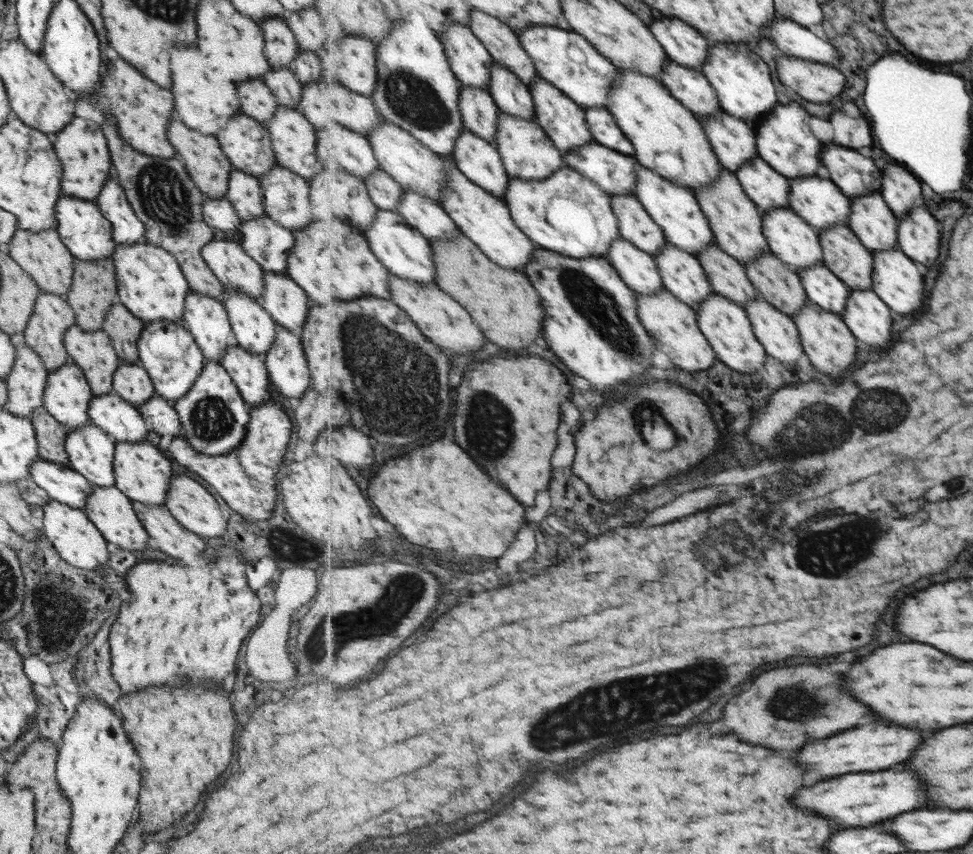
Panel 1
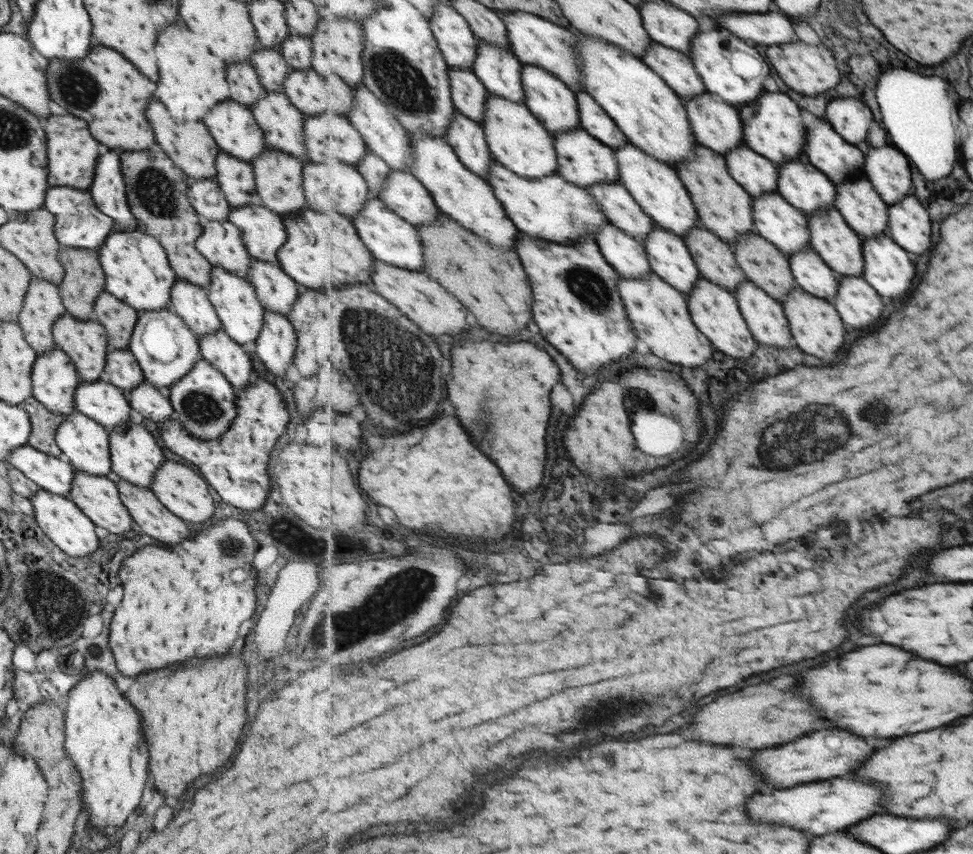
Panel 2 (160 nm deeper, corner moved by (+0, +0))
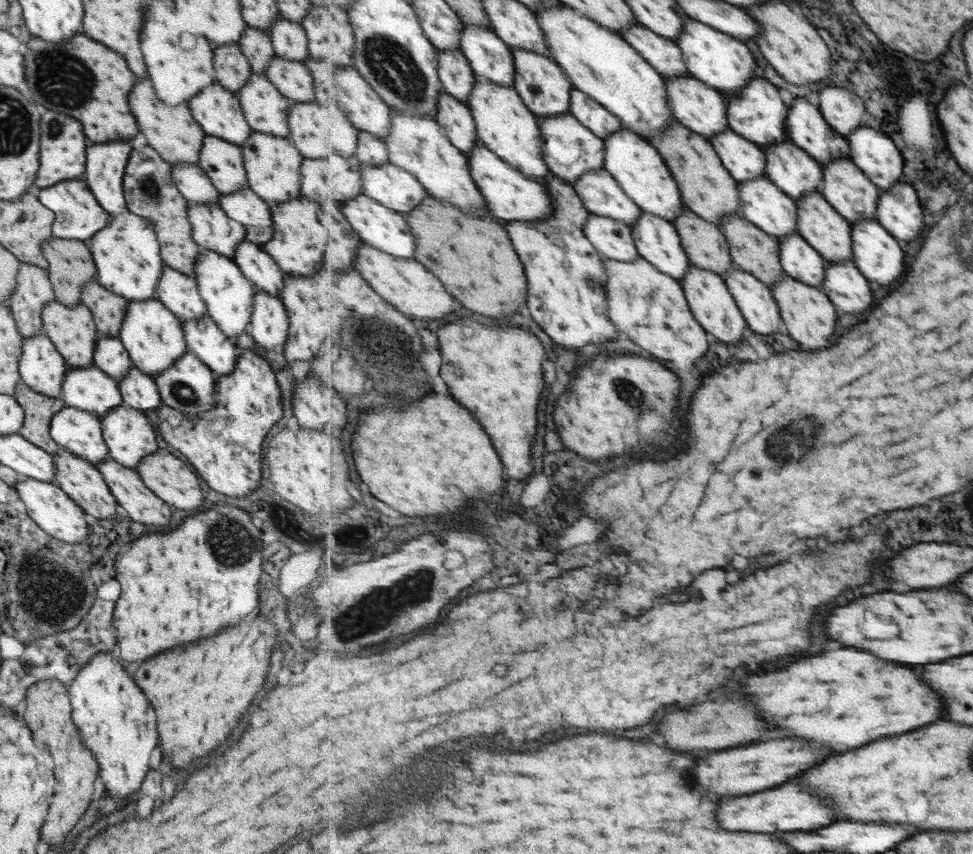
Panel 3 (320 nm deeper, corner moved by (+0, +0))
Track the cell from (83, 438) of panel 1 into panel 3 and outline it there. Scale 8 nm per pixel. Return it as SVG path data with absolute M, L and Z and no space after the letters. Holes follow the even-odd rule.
M63 406L51 417L48 429L61 450L93 464L108 458L100 419L91 413Z

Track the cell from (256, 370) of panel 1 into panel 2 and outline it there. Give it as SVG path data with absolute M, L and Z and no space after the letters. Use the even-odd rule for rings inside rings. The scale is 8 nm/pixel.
M222 329L213 331L213 334L197 337L197 344L200 358L223 374L235 391L246 387L249 380L256 376L249 355Z

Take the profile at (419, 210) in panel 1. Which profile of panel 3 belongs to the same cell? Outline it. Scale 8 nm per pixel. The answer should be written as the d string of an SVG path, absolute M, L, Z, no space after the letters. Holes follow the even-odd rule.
M390 162L360 167L364 193L391 210L410 215L429 194L416 175Z

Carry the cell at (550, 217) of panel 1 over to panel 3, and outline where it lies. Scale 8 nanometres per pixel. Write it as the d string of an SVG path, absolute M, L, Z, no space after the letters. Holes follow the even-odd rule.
M480 144L473 154L468 157L473 178L476 179L480 191L485 194L489 208L495 216L505 218L505 220L523 220L523 222L535 222L535 220L545 220L556 212L555 202L551 200L551 191L543 182L529 178L512 164L505 162L499 155L489 150L485 145Z

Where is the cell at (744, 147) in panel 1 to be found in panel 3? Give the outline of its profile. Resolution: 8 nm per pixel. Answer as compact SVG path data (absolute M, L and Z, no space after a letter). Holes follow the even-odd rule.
M692 76L666 80L668 82L669 105L672 107L673 114L676 115L675 120L707 138L715 136L727 128L731 129L728 124L727 103L721 92Z

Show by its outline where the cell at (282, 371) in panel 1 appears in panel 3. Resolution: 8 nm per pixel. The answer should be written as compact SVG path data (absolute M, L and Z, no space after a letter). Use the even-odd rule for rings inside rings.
M255 291L249 320L245 331L256 346L268 351L281 352L287 340L288 320L280 299Z

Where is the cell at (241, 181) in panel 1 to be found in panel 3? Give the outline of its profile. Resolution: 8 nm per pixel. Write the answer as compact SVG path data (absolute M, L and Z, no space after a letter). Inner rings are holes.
M209 135L203 139L197 165L219 194L231 194L247 187L240 148Z

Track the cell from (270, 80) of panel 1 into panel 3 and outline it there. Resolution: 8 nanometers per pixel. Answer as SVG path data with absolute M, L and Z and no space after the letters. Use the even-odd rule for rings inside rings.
M247 27L241 33L236 45L249 63L251 72L264 75L264 68L271 57L275 56L268 33Z

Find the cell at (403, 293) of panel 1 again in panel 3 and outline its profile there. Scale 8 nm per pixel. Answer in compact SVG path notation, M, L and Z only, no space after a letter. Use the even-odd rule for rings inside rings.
M363 242L359 248L361 256L357 257L357 270L371 280L369 284L387 302L397 306L402 313L409 314L411 318L419 316L421 320L435 320L435 318L445 318L455 310L455 298L445 290L445 286L439 282L435 274L431 274L421 262L415 258L406 259L393 256L383 252L370 244Z

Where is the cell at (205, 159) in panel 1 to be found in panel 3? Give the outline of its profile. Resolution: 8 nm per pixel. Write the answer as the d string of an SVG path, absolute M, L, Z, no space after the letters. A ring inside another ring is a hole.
M141 78L133 84L133 90L128 98L128 109L135 119L138 132L145 137L146 146L153 149L165 162L198 164L199 150L205 134L190 115L187 104L169 106L162 100L157 100L151 90L151 82L147 78Z

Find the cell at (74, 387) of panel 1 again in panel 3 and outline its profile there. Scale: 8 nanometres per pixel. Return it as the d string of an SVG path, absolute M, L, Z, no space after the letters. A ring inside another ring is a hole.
M39 332L33 337L22 337L20 349L17 364L21 382L39 394L59 399L67 364L53 343Z

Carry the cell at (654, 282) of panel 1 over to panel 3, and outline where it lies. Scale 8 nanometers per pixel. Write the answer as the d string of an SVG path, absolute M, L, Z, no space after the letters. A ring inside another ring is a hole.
M590 213L585 226L588 239L604 258L633 262L640 256L632 226L614 218Z

